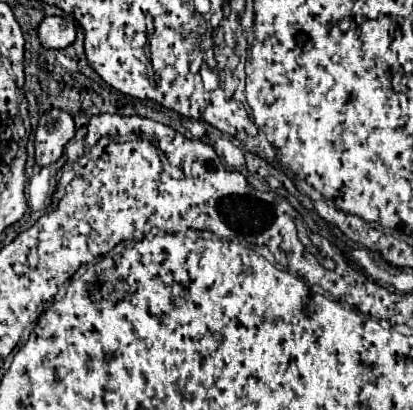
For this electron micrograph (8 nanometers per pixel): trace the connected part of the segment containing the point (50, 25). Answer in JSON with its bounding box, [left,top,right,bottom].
[38,16,76,50]

